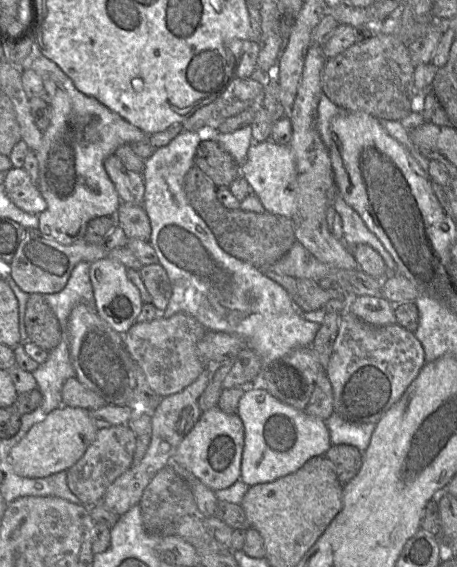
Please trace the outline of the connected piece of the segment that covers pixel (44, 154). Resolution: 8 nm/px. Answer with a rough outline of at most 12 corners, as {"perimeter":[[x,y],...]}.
{"perimeter":[[41,53],[52,105],[38,228],[63,245],[121,204],[104,168],[147,135]]}

